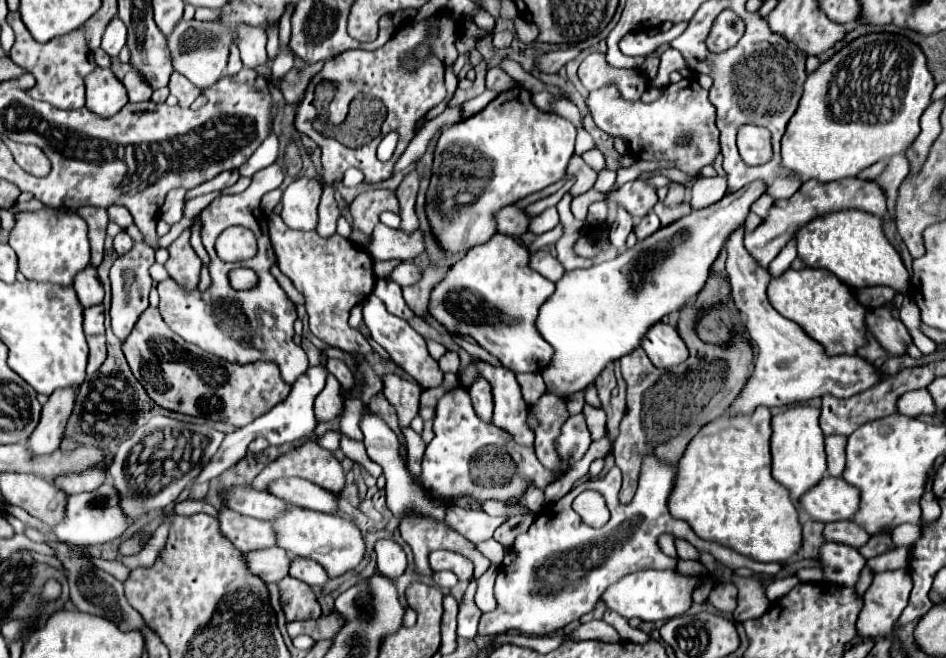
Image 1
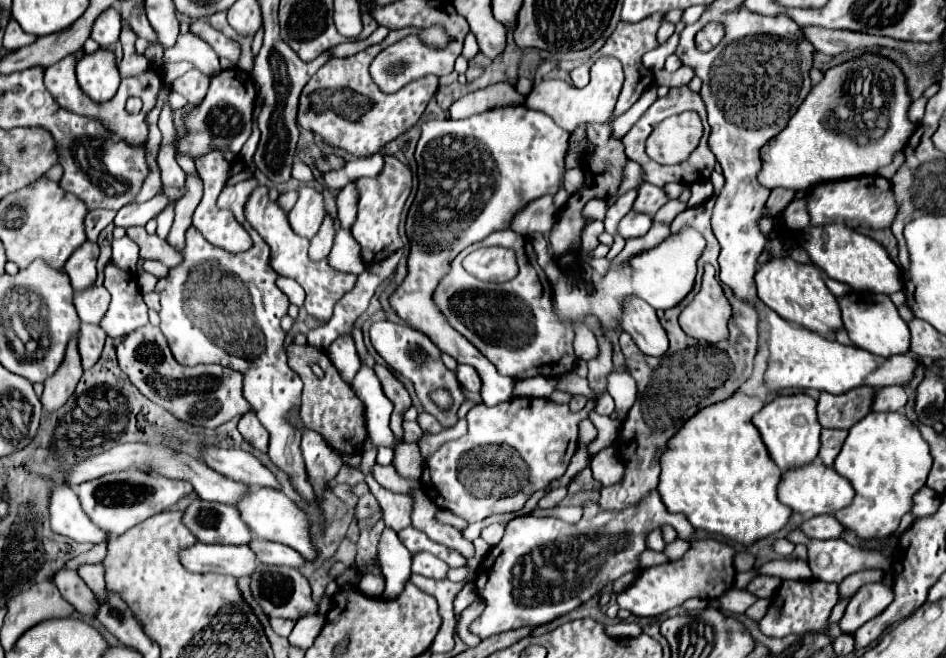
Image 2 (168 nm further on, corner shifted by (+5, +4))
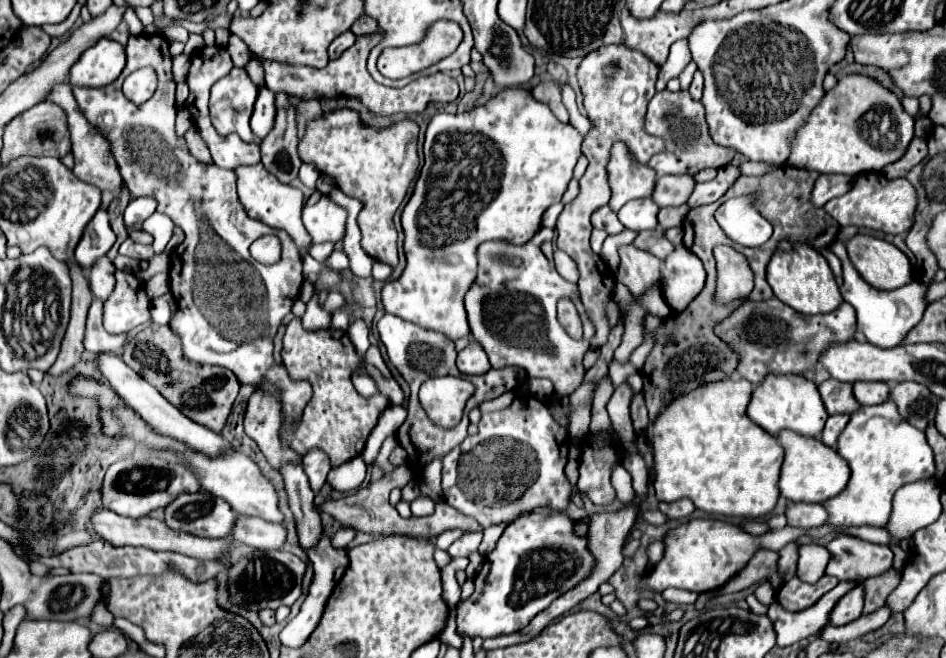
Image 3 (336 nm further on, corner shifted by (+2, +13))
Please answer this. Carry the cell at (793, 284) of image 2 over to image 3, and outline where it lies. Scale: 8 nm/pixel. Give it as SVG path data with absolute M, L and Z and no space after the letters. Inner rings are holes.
M780 240L776 252L768 262L768 284L778 300L782 300L784 304L788 304L804 316L832 312L842 302L842 294L828 266L828 260L804 242Z

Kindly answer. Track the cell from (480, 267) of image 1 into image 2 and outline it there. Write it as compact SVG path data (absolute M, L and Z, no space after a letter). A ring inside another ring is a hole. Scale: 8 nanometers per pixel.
M501 229L491 233L481 243L475 243L463 249L451 263L449 273L439 281L433 301L443 313L449 325L469 339L491 363L495 363L501 375L523 379L529 373L555 377L571 371L575 367L573 353L573 329L561 325L551 311L551 283L545 271L537 263L531 239L513 233L511 229ZM479 247L509 247L515 251L519 273L507 283L485 283L477 277L471 277L463 269L463 259Z

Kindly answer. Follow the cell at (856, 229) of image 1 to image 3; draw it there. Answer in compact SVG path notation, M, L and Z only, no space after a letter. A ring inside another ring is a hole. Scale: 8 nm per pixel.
M858 234L846 248L864 280L878 290L896 290L914 280L908 256L886 240Z

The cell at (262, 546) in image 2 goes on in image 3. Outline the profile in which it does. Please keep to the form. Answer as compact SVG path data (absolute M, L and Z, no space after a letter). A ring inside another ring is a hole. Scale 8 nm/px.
M238 516L232 528L232 538L260 550L278 550L286 542L286 530L282 524L260 520L256 516Z

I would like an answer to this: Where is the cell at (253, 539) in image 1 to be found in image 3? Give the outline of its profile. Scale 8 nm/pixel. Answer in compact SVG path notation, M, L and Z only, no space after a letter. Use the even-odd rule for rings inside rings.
M204 490L178 496L166 506L164 516L168 528L202 538L226 538L236 520L236 514L226 500Z

